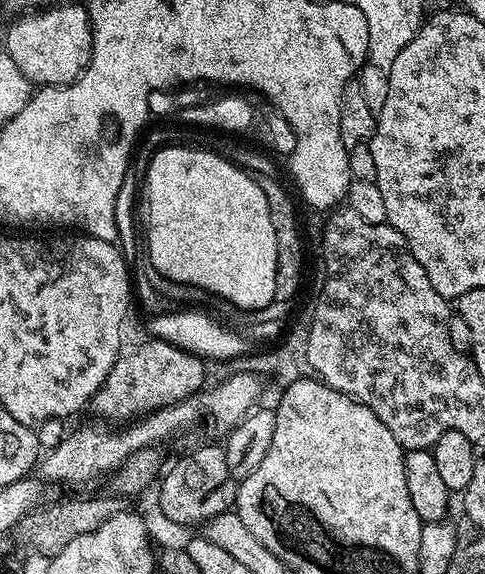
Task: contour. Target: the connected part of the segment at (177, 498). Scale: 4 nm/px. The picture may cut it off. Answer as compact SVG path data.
M205 444L194 452L186 454L182 460L173 464L173 469L160 481L161 512L173 524L204 525L219 514L230 511L237 503L238 481L233 479L231 470L227 470L227 458L224 447Z

